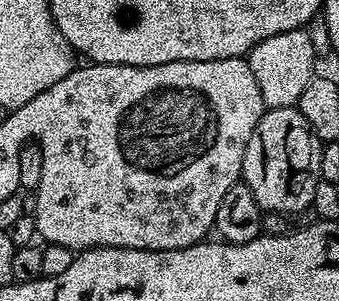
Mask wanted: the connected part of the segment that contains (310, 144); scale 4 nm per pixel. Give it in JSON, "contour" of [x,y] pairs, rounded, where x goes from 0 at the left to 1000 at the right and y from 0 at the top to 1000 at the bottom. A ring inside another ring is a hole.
{"contour":[[[882,352],[796,355],[761,402],[737,468],[726,482],[726,508],[714,535],[714,601],[749,641],[749,668],[761,668],[770,704],[791,701],[909,701],[920,684],[929,618],[944,591],[944,492],[950,478],[914,429],[903,389],[891,389]]]}

